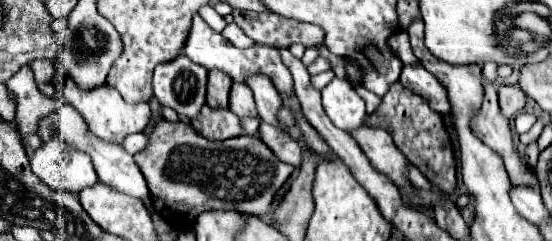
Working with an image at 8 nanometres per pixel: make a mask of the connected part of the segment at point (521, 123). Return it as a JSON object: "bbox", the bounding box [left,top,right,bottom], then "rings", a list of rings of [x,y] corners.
{"bbox":[515,112,535,134],"rings":[[[521,112],[517,118],[515,118],[515,130],[519,132],[519,134],[523,134],[523,132],[527,132],[533,124],[535,124],[535,114],[527,114],[527,112]]]}

